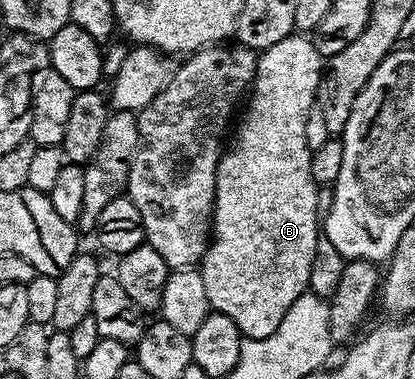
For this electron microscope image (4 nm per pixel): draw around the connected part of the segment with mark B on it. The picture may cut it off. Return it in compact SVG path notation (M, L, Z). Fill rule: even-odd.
M293 35L286 39L278 39L274 47L263 50L256 58L256 76L252 78L250 86L250 96L247 98L248 110L244 113L244 118L235 126L236 142L221 156L216 172L216 205L212 208L211 217L211 237L208 243L208 250L202 256L198 268L202 275L202 283L206 286L206 299L210 299L212 309L222 315L230 315L234 323L240 329L245 338L266 339L266 335L274 335L278 331L278 323L290 311L290 303L298 299L308 289L308 280L310 279L310 263L314 263L316 254L316 238L318 236L318 213L316 217L316 192L318 186L316 180L312 178L312 154L313 150L308 148L304 132L306 131L306 119L314 107L316 92L320 86L320 74L324 71L325 62L320 56L320 52L314 47L311 36ZM248 133L277 133L280 137L272 137L268 141L268 162L264 165L264 170L260 173L260 178L251 177L248 174Z

